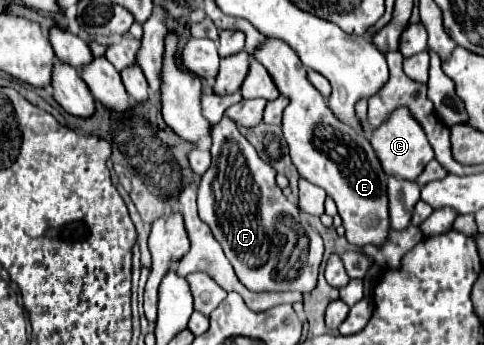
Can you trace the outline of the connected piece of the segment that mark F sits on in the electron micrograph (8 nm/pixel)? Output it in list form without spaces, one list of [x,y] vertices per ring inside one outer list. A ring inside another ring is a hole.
[[[224,117],[220,123],[212,127],[212,165],[202,175],[198,185],[198,213],[200,219],[212,229],[216,241],[222,245],[238,279],[250,291],[308,293],[316,287],[318,267],[324,253],[322,237],[310,225],[306,225],[308,251],[302,257],[298,273],[292,279],[276,277],[284,237],[278,235],[274,223],[278,215],[298,217],[298,209],[294,209],[290,201],[282,195],[274,177],[276,171],[258,157],[256,149],[238,131],[236,123]]]

